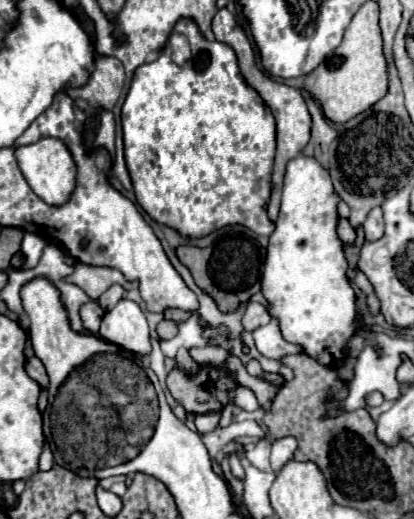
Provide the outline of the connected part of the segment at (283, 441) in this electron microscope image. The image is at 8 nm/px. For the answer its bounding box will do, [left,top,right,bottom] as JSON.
[270,436,296,472]

